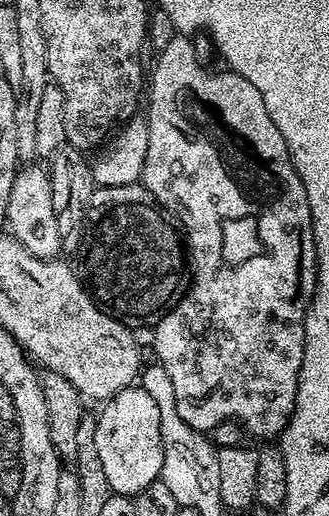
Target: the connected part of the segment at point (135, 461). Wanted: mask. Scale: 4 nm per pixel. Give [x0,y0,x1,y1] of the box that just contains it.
[95,387,165,498]

